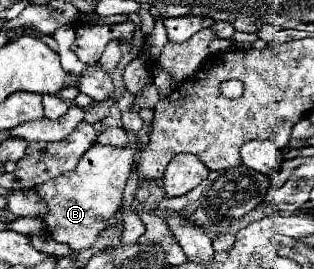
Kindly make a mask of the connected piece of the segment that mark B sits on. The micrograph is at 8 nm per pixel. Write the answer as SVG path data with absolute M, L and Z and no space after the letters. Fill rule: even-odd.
M128 133L128 147L106 147L95 143L82 155L74 171L58 175L36 187L38 195L46 201L48 213L42 217L48 235L68 245L74 251L88 249L106 227L106 219L120 209L124 185L128 181L132 159L136 153L136 133Z

